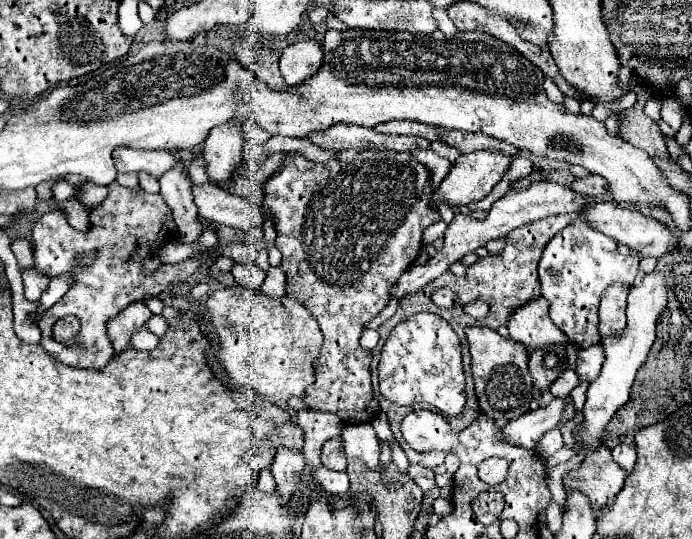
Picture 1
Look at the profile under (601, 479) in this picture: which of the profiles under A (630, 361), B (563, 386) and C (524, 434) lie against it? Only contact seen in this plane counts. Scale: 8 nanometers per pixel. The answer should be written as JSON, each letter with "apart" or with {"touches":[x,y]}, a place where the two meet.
{"A":{"touches":[586,446]},"B":"apart","C":"apart"}

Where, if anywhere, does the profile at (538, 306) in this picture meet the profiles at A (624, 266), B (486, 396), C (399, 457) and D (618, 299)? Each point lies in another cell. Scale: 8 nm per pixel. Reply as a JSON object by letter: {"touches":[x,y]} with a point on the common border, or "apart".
{"A":{"touches":[552,320]},"B":{"touches":[519,342]},"C":"apart","D":"apart"}

